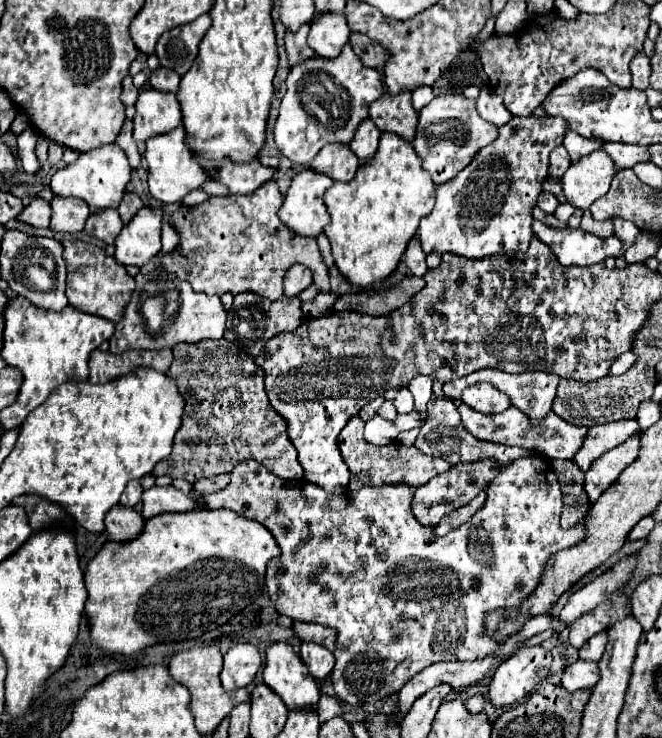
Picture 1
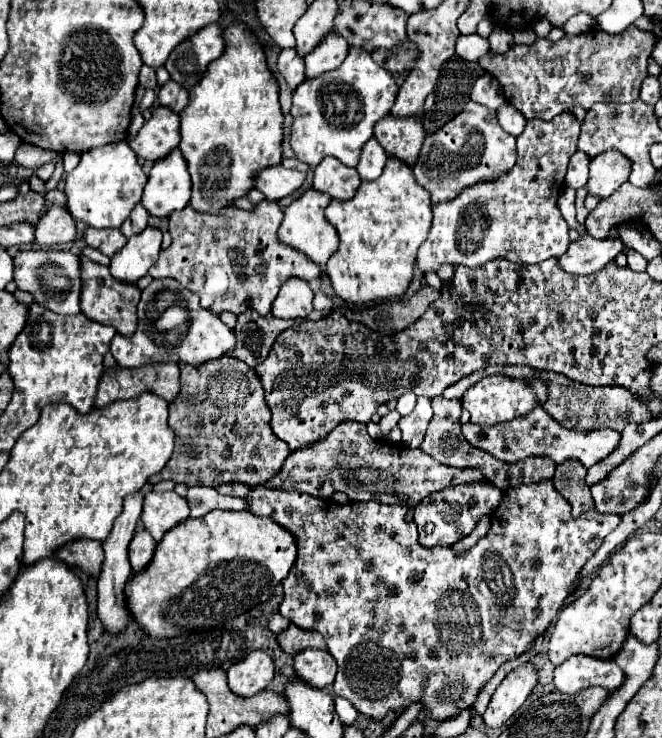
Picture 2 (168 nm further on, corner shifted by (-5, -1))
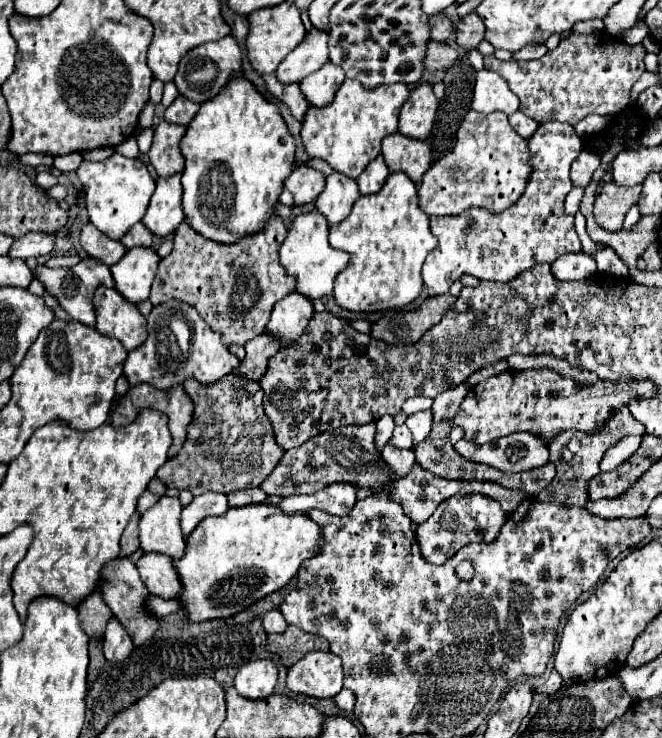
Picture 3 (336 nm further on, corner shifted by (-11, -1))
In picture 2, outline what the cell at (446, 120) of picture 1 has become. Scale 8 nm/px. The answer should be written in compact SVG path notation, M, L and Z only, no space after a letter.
M468 102L450 122L424 138L424 146L412 166L416 182L432 194L432 202L452 200L466 186L494 178L506 172L516 162L516 138L504 132L496 120L496 112L482 104Z

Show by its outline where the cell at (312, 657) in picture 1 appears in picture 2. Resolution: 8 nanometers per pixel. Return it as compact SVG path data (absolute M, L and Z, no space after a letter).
M306 648L298 652L294 658L294 670L314 688L326 688L336 678L334 658L326 650Z

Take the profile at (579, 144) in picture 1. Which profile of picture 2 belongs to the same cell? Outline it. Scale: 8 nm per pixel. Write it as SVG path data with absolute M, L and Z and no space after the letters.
M576 150L570 158L568 164L568 172L566 172L566 186L568 188L582 188L588 182L588 164L590 164L590 156L586 156L586 152Z

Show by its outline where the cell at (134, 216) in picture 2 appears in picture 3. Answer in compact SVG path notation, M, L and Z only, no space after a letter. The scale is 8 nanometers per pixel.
M140 222L140 224L136 224L136 228L130 228L120 242L122 242L128 250L130 250L130 248L136 248L136 246L140 246L140 248L150 248L150 246L152 246L152 234L150 234L148 228Z

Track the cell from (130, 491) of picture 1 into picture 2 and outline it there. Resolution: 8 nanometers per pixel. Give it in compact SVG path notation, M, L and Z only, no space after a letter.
M134 492L130 496L126 496L124 504L122 504L122 514L116 518L114 528L110 532L110 536L104 540L104 564L102 564L102 576L98 576L98 616L102 620L102 624L110 630L110 632L120 632L126 624L130 624L130 616L126 616L126 606L124 606L124 594L122 588L124 584L130 580L130 560L128 560L128 544L132 540L132 534L136 530L138 518L142 514L142 502L144 496L140 492Z

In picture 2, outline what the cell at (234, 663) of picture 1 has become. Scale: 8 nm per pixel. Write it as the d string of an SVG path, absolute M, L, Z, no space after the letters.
M252 650L228 668L228 686L238 696L254 696L264 690L274 676L272 658L262 650Z

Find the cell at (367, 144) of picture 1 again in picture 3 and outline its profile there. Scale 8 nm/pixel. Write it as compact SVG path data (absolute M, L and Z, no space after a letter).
M378 156L376 160L372 160L372 162L368 164L368 168L356 178L356 184L358 184L360 196L376 194L376 192L384 186L388 174L390 174L390 172L388 172L388 168L386 168L382 156Z

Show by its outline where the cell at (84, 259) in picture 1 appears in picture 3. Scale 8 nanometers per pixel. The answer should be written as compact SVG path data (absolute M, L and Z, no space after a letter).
M98 288L94 296L96 308L96 330L102 334L120 340L120 344L130 352L144 344L146 318L138 312L136 306L128 304L114 288Z

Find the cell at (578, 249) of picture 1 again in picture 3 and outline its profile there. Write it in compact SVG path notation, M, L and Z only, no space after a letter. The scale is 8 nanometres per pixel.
M586 252L560 256L560 260L552 264L552 274L558 280L586 280L596 274L596 260Z

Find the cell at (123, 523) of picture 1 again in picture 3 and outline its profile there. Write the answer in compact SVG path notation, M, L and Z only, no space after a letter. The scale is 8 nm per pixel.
M148 554L136 562L140 578L154 596L164 600L180 596L180 576L172 568L172 560L164 554Z

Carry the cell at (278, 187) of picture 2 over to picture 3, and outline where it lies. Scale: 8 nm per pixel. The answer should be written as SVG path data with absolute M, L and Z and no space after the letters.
M300 166L294 168L294 172L286 178L286 190L290 190L294 194L294 202L298 206L310 204L316 200L316 196L320 196L320 192L324 190L324 180L326 176L310 166Z

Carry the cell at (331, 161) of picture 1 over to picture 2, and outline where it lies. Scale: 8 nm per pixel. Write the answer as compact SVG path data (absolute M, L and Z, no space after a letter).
M326 156L326 160L314 168L314 188L326 192L330 198L348 200L354 196L358 186L360 176L356 168L350 168L340 160Z

